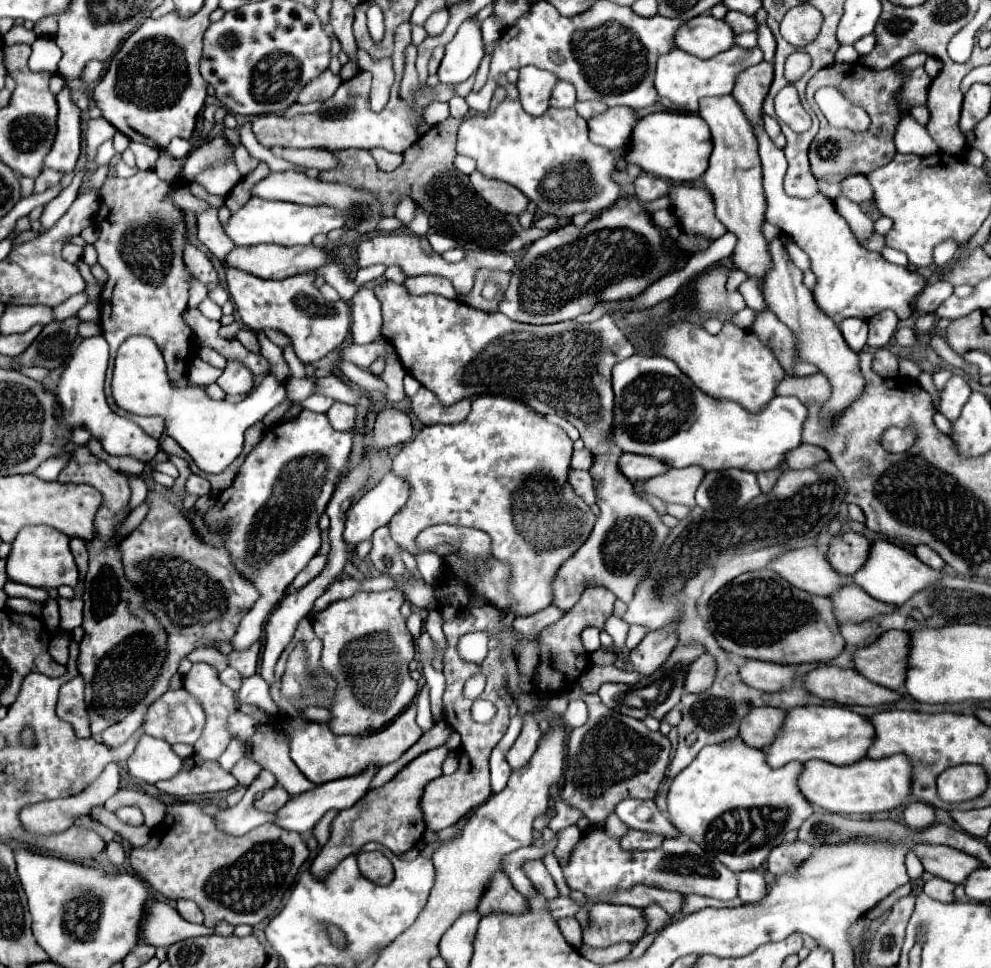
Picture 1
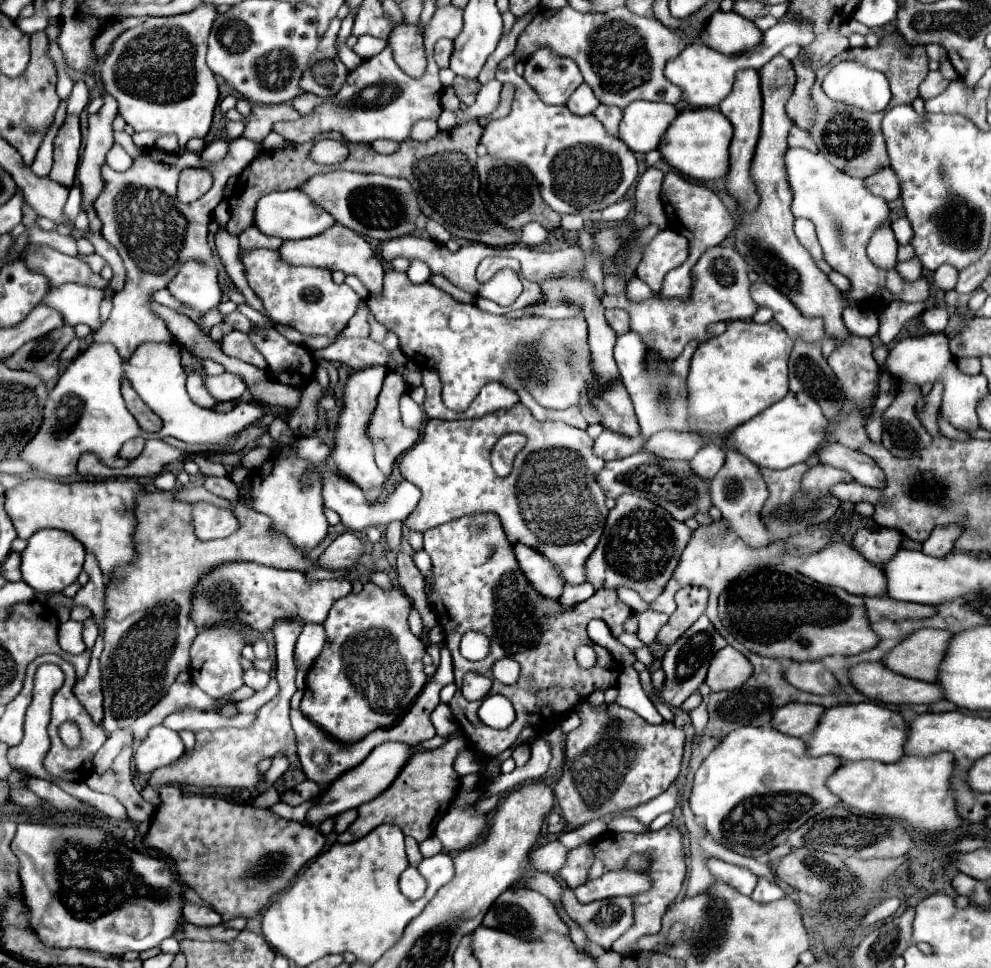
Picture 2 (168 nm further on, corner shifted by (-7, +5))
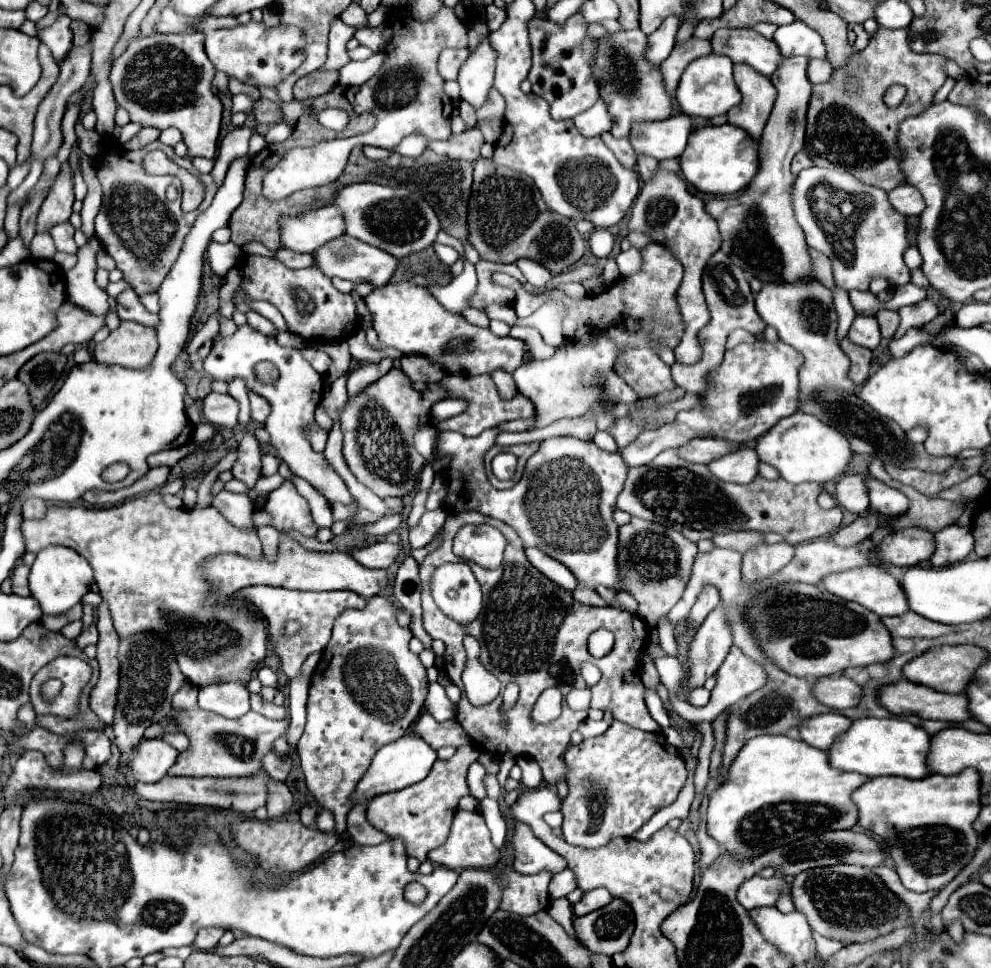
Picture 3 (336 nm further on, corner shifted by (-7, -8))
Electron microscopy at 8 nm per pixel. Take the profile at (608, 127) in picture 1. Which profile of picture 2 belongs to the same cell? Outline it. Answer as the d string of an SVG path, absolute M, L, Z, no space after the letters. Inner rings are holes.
M632 102L624 108L620 140L632 152L652 152L660 146L664 132L676 116L678 108L666 102Z

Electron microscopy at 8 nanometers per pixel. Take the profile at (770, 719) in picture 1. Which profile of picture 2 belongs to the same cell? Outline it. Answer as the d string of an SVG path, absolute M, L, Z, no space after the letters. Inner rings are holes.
M792 702L792 704L786 704L774 712L772 726L776 730L780 730L782 734L806 738L816 728L824 710L826 710L824 706Z

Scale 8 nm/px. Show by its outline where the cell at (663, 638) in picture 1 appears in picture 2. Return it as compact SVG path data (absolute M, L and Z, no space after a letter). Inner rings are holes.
M686 586L676 594L676 604L676 612L658 634L658 642L664 648L676 642L700 618L700 614L704 614L708 604L708 590L704 586Z

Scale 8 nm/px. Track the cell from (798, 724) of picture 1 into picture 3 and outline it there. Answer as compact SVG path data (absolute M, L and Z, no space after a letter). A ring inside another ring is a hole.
M862 717L856 719L846 733L836 737L836 741L826 753L830 765L842 771L854 771L866 777L900 775L908 779L922 779L928 775L926 769L928 745L930 745L930 735L922 727L914 727L904 719Z

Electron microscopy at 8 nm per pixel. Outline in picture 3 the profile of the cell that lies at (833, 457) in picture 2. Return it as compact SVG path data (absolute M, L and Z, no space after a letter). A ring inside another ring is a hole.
M868 473L862 475L862 479L868 489L872 509L876 509L878 513L884 513L884 515L902 515L908 511L908 499L898 489L884 485L882 481L878 481L876 477L872 477Z

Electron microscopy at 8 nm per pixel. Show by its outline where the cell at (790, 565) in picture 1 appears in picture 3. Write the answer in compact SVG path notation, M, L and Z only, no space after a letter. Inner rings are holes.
M866 565L866 567L854 567L848 571L840 571L840 573L830 573L830 575L822 577L820 587L846 601L860 603L862 607L876 613L878 617L894 617L894 615L902 615L908 611L908 603L904 601L904 591L900 589L898 579L892 577L880 565Z

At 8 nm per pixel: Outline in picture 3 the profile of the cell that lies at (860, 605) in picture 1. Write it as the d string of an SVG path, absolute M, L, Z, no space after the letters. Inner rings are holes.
M912 611L898 617L882 617L882 623L890 631L892 637L940 637L954 631L952 625L928 621Z

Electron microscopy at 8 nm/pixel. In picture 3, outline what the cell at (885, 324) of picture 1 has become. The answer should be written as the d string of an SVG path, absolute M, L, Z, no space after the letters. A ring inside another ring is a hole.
M924 299L916 305L910 305L910 307L900 307L898 309L900 313L900 325L898 325L898 331L894 335L894 339L900 339L910 327L922 327L926 323L930 323L932 319L938 317L938 307L934 301L930 299Z

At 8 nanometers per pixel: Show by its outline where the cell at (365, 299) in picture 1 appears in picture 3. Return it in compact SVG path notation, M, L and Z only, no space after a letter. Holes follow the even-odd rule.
M340 235L340 237L324 243L320 249L316 249L312 253L312 257L314 257L314 267L318 267L330 279L340 277L340 279L348 279L352 283L372 283L378 289L390 281L390 277L398 265L396 257L392 257L392 255L384 253L382 249L376 249L368 243L360 243L358 239L352 239L348 235Z

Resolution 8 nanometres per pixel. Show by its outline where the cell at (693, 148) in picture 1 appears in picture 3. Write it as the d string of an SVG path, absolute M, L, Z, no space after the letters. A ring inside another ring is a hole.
M706 125L692 133L688 149L680 155L680 167L690 185L708 195L732 195L744 189L758 171L758 143L752 141L740 127Z

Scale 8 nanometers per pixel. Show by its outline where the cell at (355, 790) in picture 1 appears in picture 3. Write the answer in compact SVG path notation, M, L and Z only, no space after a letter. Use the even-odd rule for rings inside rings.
M406 733L398 741L384 745L374 755L370 769L358 781L354 793L350 795L350 801L354 805L366 805L370 799L374 799L378 795L392 793L392 791L404 789L408 785L414 785L426 777L426 773L432 769L434 761L436 761L436 751L430 745L424 745L424 741L420 741L420 737L412 737L412 733Z

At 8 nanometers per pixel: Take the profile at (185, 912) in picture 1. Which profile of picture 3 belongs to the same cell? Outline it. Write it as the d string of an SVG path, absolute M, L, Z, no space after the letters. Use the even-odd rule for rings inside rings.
M204 927L196 933L196 939L194 939L194 947L200 949L200 951L212 951L210 947L216 947L220 937L222 937L224 929L220 927Z

